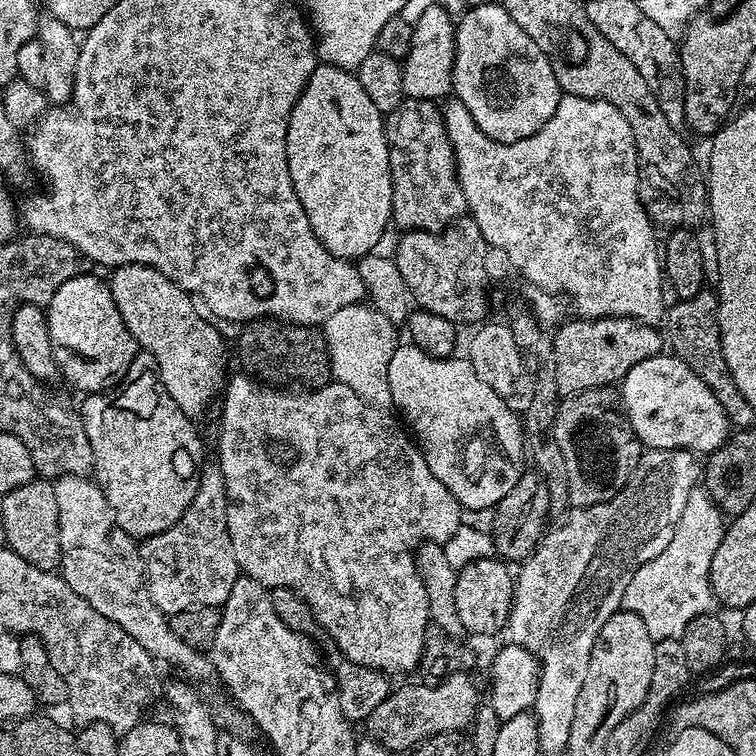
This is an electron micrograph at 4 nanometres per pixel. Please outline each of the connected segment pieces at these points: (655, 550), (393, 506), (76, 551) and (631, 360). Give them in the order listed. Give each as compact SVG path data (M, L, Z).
M649 448L641 451L640 461L634 474L622 486L614 498L598 502L598 506L572 508L569 516L557 528L549 527L540 538L540 544L519 565L514 576L512 609L508 615L506 629L511 643L530 650L540 661L540 685L534 705L540 746L545 753L563 753L570 738L570 722L574 722L574 702L578 702L578 690L586 682L586 670L590 666L590 650L594 650L594 638L602 630L606 618L621 611L626 586L634 574L646 562L658 558L674 530L682 510L686 510L686 498L690 490L697 487L702 476L702 464L697 453L684 448Z
M239 375L227 381L222 393L224 409L220 412L218 467L226 478L226 526L230 530L230 546L234 546L234 558L241 573L252 577L269 590L292 588L297 592L306 602L306 606L310 606L316 621L324 628L325 637L336 643L333 644L335 651L350 658L350 662L358 662L358 666L366 666L385 674L415 673L420 667L422 646L430 621L426 606L426 586L422 586L422 578L416 569L414 549L421 543L420 535L428 524L428 516L442 515L443 504L455 505L454 494L450 494L446 486L442 486L442 482L438 482L438 478L430 474L426 458L421 454L415 439L402 427L401 421L385 409L370 406L365 400L358 398L358 394L350 390L350 386L333 382L324 388L297 391L297 396L286 397L284 404L268 404L268 392L264 389L267 387L251 375Z
M61 476L54 482L54 486L58 501L59 541L62 545L60 575L67 585L78 594L78 598L86 598L86 602L90 602L90 606L94 606L94 610L98 610L102 618L110 618L110 622L122 626L122 630L126 630L126 634L130 634L130 638L134 638L134 642L138 642L142 650L149 652L153 660L165 660L176 668L181 667L196 680L213 679L211 659L203 651L182 642L171 629L169 617L150 598L148 581L144 579L144 557L141 549L137 541L128 536L122 526L118 526L116 515L112 513L99 484L82 476Z
M603 316L601 320L571 319L565 319L552 336L552 369L556 390L561 397L573 396L591 388L619 385L624 376L638 366L638 362L661 355L662 336L651 324L621 316Z

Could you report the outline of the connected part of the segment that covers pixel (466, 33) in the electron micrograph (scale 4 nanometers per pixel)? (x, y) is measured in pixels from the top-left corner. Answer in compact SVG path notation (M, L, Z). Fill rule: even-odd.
M469 7L455 21L456 32L456 53L453 55L452 89L455 99L470 110L470 118L490 139L497 140L503 144L518 142L522 138L530 138L554 114L562 95L558 82L554 78L554 70L534 46L534 38L523 34L516 34L516 37L503 36L500 32L484 32L484 12L480 8Z

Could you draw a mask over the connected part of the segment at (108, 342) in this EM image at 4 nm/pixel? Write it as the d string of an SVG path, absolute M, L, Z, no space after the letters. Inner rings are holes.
M87 274L70 278L70 282L62 282L62 286L58 286L58 294L54 294L54 298L46 306L46 315L52 349L57 358L63 358L62 376L65 376L80 394L107 392L115 388L126 370L130 370L130 362L134 362L138 345L115 306L109 285L104 280L100 281L98 277Z

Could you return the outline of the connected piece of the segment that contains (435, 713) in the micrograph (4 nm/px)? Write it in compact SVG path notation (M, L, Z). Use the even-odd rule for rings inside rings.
M467 671L455 672L441 684L404 684L393 687L392 693L381 702L366 721L367 735L386 746L394 754L407 753L409 750L443 732L464 732L471 729L476 719L476 709L482 697L476 693L476 684L468 677Z

